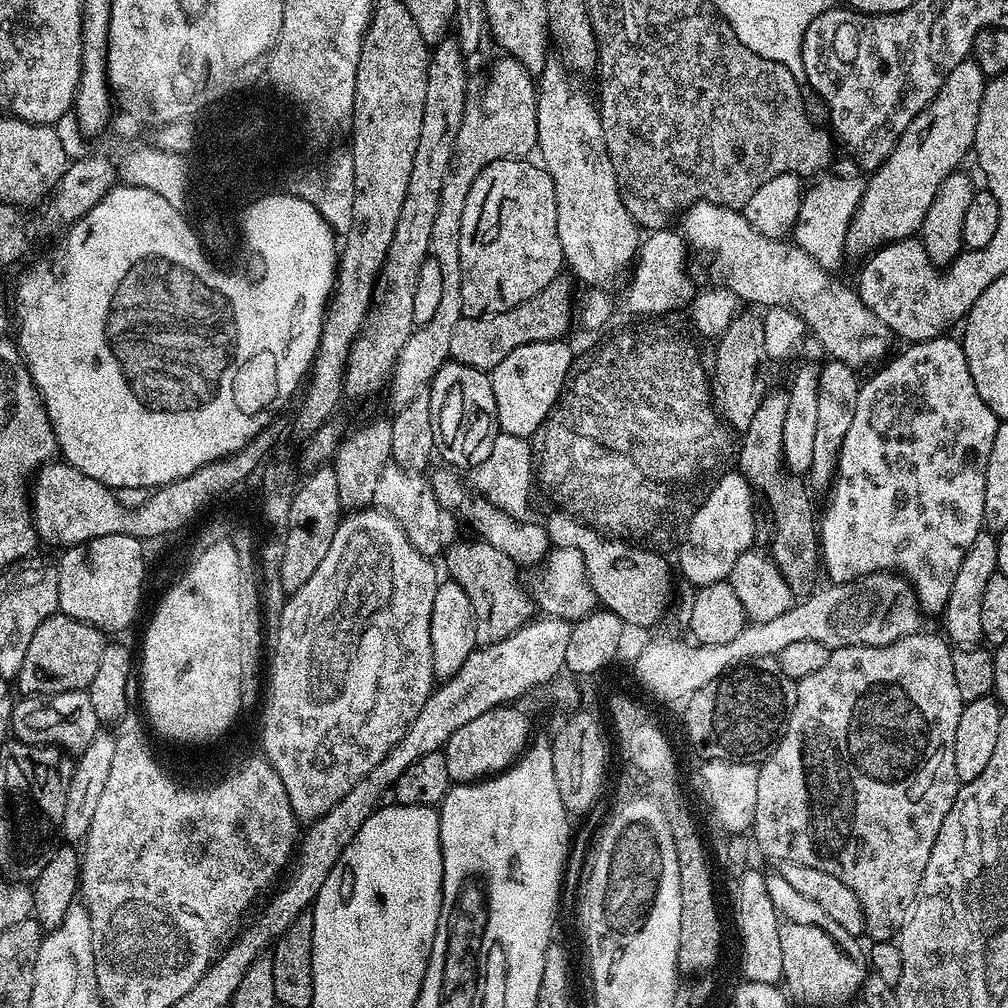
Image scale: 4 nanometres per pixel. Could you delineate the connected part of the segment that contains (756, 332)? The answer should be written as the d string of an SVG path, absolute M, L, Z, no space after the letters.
M741 310L737 312L734 322L726 326L726 330L714 344L720 349L720 359L717 361L716 393L720 404L723 404L727 411L723 421L729 429L740 434L746 430L746 426L750 426L762 398L766 395L764 364L767 365L769 359L766 354L766 341L762 334L763 321L764 317L759 311Z

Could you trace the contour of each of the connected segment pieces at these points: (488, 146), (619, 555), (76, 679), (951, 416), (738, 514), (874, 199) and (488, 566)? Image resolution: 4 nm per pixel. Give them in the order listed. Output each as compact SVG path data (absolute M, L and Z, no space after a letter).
M507 54L492 68L488 76L488 89L477 100L467 101L461 128L458 130L456 145L453 148L452 164L442 182L441 196L438 198L438 210L430 231L430 259L438 262L442 273L442 299L438 302L438 311L430 322L413 327L406 338L400 356L386 383L389 409L395 410L406 406L419 392L425 391L432 383L432 375L442 365L447 364L450 350L450 336L454 326L462 319L456 312L456 295L462 290L462 262L458 254L458 238L462 230L462 209L466 206L466 194L474 186L474 178L486 166L509 158L528 158L536 148L538 122L536 121L537 85L531 73L528 73L516 59Z
M556 510L546 520L546 527L548 539L555 547L577 548L582 554L590 586L607 611L618 614L625 625L632 627L633 624L636 628L648 628L663 618L672 598L674 568L664 561L667 559L661 553L595 532L590 525L563 510Z
M63 614L46 618L46 622L34 630L34 638L30 638L22 670L14 681L15 687L20 687L28 696L40 696L36 698L57 696L63 692L83 692L90 682L94 682L105 643L105 633L78 618Z
M945 334L933 340L918 340L907 345L905 352L893 355L867 381L861 383L860 393L854 406L854 418L850 421L850 430L842 438L838 462L836 463L836 479L827 493L828 505L818 516L818 535L820 537L820 558L822 572L834 584L850 582L871 572L895 572L904 577L916 592L916 600L925 613L943 613L946 598L950 598L950 589L954 586L954 577L958 574L958 566L962 566L964 550L974 542L974 538L984 528L982 518L982 502L986 502L986 462L990 458L990 446L994 442L997 419L982 402L978 394L978 386L974 386L974 378L970 378L970 366L966 362L963 343L959 339L951 340Z
M728 470L709 487L690 522L687 536L679 545L679 575L681 572L692 586L727 580L734 570L734 562L738 562L740 555L753 547L752 539L755 536L758 536L758 516L754 511L752 488L739 471Z
M975 59L958 62L958 66L950 70L946 82L942 82L935 98L919 112L914 122L910 122L910 126L906 126L886 162L882 162L882 166L878 166L875 172L867 177L864 193L846 230L844 250L849 257L867 257L885 244L906 240L919 233L926 218L926 210L930 208L930 202L934 202L942 182L946 182L948 175L963 165L960 163L963 162L964 155L973 151L978 130L978 110L982 106L985 83L984 71L977 66Z
M471 538L449 543L443 553L442 561L448 567L447 575L470 598L474 614L474 630L477 645L493 644L518 630L534 616L534 600L520 585L518 565L502 550L490 546L485 540Z

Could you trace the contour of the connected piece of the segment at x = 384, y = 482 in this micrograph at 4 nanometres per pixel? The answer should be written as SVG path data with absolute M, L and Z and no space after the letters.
M387 464L382 470L382 474L379 475L372 504L396 519L398 526L402 526L402 530L406 530L406 538L410 542L410 546L414 546L414 550L418 550L418 554L436 558L445 551L450 540L447 530L444 529L446 512L437 502L431 482L424 472L411 472L405 468L399 468L397 464Z

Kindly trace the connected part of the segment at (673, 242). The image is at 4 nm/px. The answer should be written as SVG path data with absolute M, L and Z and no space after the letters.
M652 230L643 237L639 253L634 261L634 267L630 272L632 281L628 284L628 292L624 292L622 296L622 299L624 299L626 303L632 304L634 308L659 312L665 308L675 307L676 305L686 308L692 303L694 287L692 288L691 278L684 273L684 252L686 253L684 238L677 231L668 231L669 230Z

